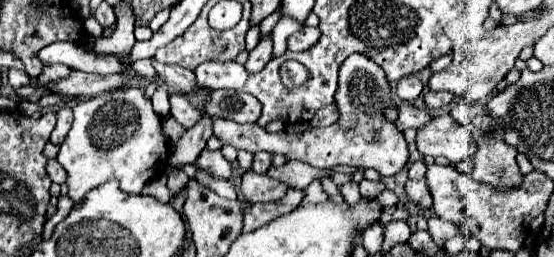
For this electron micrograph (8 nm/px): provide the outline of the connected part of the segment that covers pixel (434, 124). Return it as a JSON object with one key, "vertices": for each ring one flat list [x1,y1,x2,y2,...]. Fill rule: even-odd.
{"vertices":[[451,115,433,117,425,129,417,131,417,149,425,157,445,157,451,165,473,157,477,151,469,131]]}

